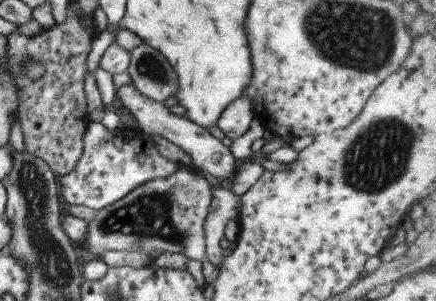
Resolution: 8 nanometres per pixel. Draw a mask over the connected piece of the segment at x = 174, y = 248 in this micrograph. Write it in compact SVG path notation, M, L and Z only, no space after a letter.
M177 170L166 176L166 178L155 178L148 180L144 184L137 186L112 204L94 210L92 220L86 221L86 238L82 244L77 246L84 253L96 256L100 259L100 255L108 250L140 250L143 252L176 252L182 254L186 258L202 261L204 255L204 218L208 214L208 204L212 198L212 186L204 180L200 174L192 174L192 172L184 172Z

